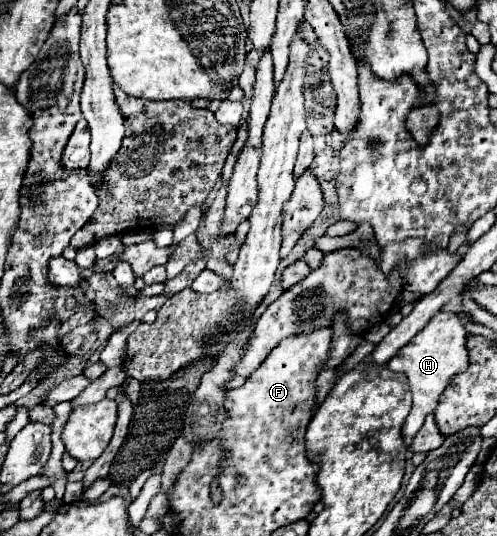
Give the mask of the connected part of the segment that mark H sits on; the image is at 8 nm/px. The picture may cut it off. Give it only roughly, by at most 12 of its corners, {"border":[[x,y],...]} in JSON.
{"border":[[438,312],[390,362],[408,378],[406,440],[466,370],[462,322]]}

